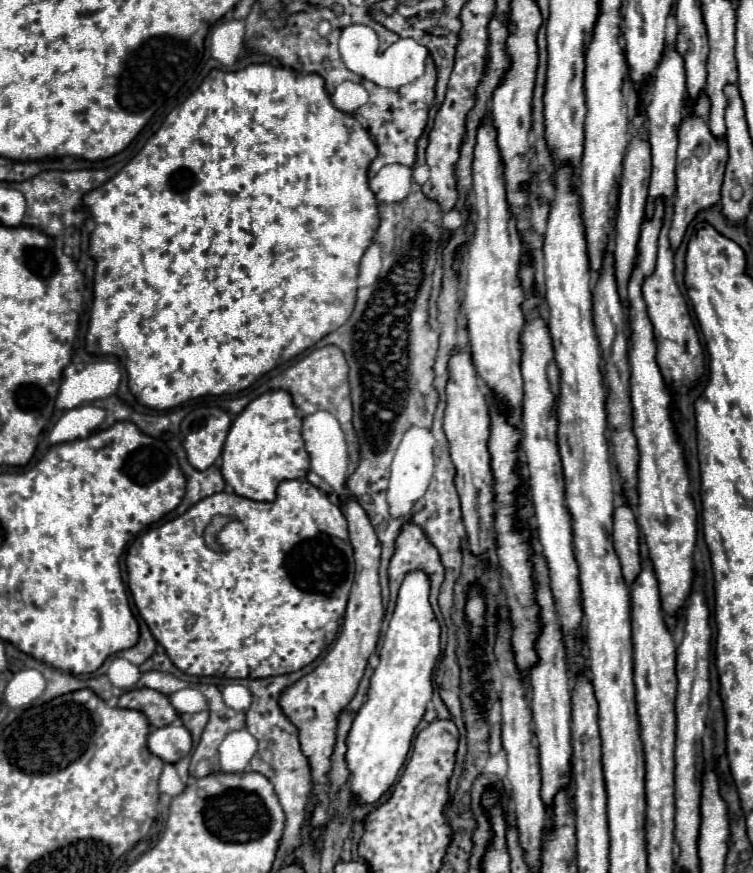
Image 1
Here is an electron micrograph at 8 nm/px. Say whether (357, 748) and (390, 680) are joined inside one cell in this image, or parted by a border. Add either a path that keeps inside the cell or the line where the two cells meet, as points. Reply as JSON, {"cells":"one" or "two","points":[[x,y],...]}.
{"cells":"one","points":[[361,746],[359,736]]}

